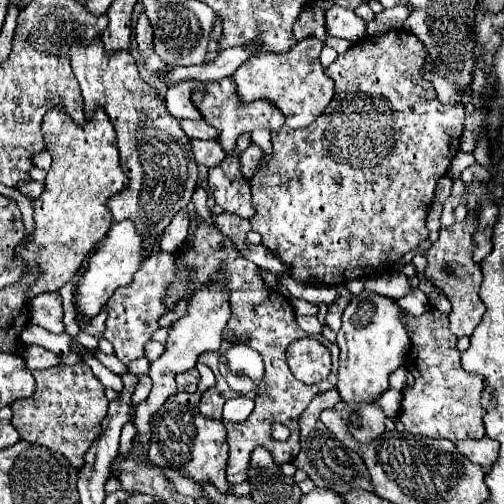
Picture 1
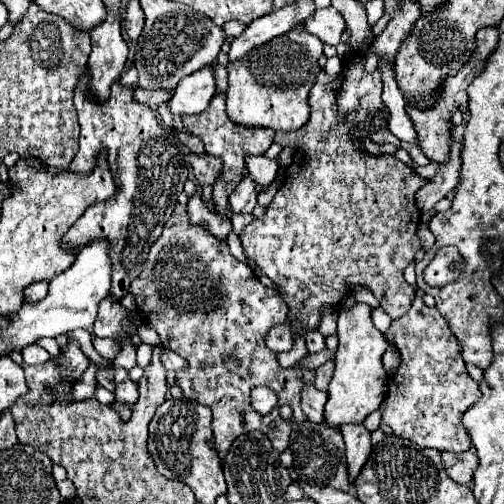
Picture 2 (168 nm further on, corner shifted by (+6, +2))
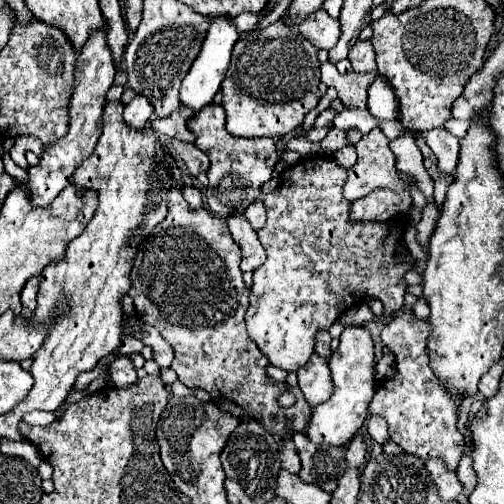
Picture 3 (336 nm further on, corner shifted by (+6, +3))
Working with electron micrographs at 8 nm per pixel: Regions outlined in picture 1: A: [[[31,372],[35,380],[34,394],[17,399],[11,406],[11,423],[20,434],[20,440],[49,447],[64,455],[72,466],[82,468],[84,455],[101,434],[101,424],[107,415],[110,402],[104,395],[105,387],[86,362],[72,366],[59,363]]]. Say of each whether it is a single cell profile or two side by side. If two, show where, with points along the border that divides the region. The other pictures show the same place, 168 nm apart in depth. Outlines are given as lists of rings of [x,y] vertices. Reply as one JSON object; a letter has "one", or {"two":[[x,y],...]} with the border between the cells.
{"A":"one"}

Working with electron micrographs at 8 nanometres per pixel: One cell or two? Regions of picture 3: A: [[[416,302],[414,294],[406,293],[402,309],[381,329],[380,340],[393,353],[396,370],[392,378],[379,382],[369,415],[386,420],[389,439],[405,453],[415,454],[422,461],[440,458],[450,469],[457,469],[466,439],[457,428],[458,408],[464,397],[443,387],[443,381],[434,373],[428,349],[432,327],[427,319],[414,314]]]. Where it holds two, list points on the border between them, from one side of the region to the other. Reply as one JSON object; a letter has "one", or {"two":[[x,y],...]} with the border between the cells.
{"A":"one"}

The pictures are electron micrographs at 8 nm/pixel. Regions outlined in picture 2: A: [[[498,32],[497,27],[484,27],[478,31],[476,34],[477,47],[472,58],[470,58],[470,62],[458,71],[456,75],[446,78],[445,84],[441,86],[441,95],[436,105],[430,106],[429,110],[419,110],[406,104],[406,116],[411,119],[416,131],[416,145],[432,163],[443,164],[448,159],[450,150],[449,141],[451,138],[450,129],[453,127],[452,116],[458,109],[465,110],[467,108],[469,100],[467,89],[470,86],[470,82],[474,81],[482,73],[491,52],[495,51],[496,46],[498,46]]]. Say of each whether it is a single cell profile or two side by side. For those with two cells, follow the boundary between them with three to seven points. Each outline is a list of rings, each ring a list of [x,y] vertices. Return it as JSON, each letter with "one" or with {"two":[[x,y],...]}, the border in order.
{"A":"one"}

